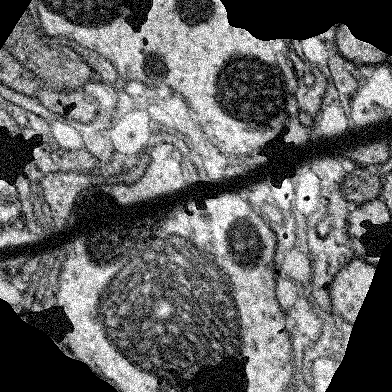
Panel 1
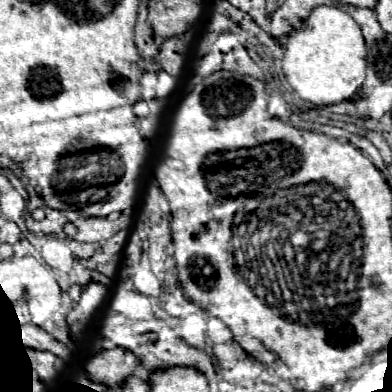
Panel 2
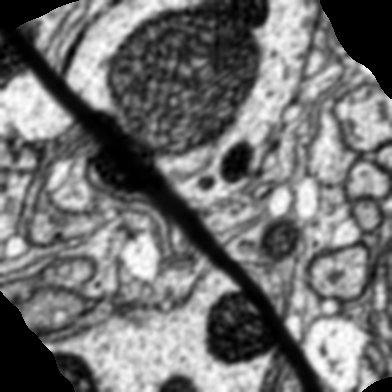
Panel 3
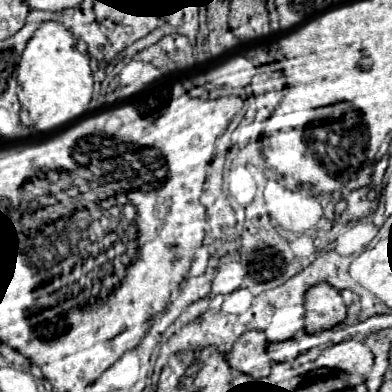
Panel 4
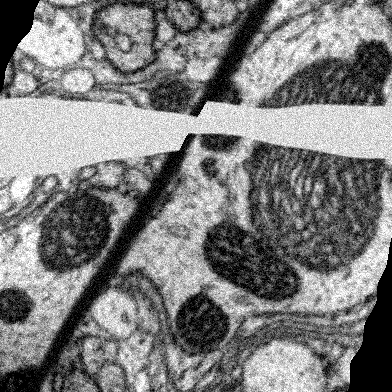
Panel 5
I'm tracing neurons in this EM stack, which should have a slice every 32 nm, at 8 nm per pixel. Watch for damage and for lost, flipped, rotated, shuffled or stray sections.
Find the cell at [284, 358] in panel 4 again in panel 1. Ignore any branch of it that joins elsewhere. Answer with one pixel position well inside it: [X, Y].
[361, 186]

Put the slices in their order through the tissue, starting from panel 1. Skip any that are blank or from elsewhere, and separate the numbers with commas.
1, 2, 5, 3, 4

